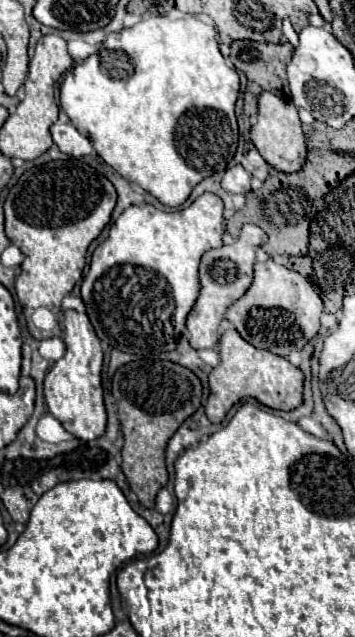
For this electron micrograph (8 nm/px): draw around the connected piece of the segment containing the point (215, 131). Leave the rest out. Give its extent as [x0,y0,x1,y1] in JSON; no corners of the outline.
[60,16,240,208]

